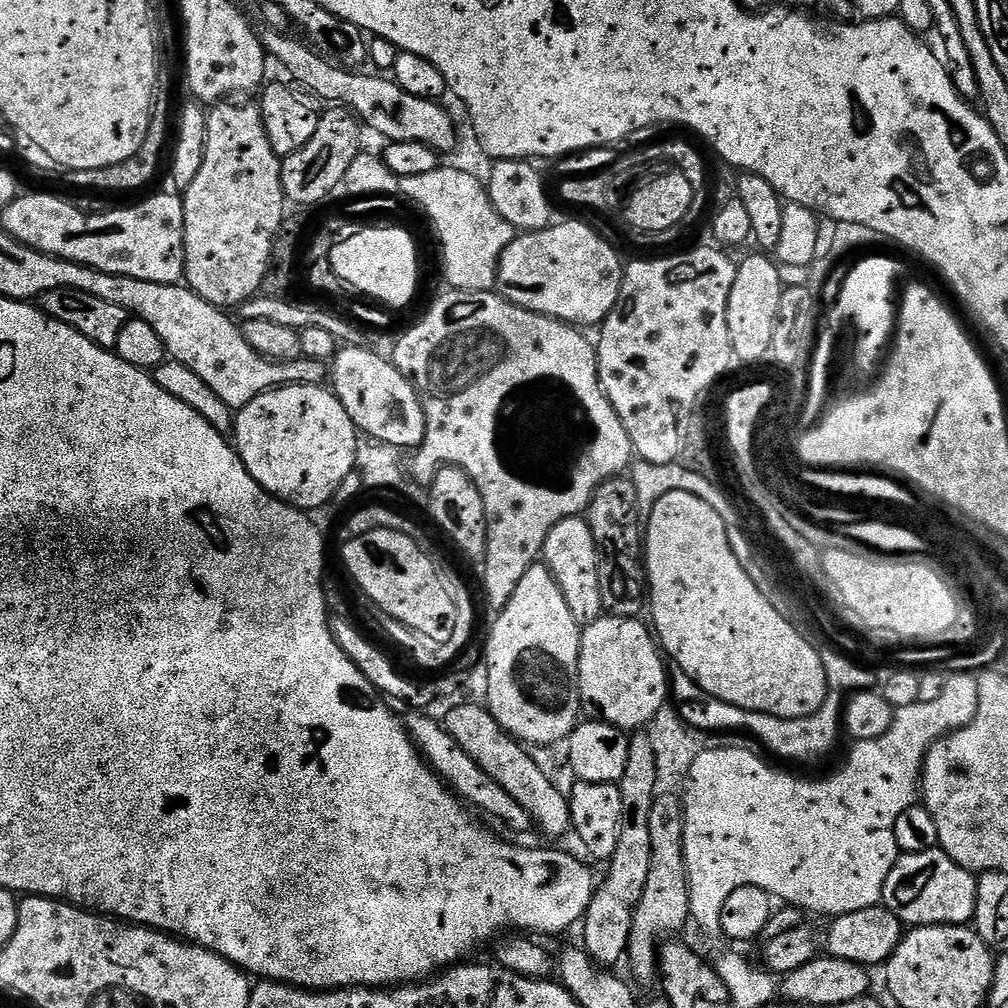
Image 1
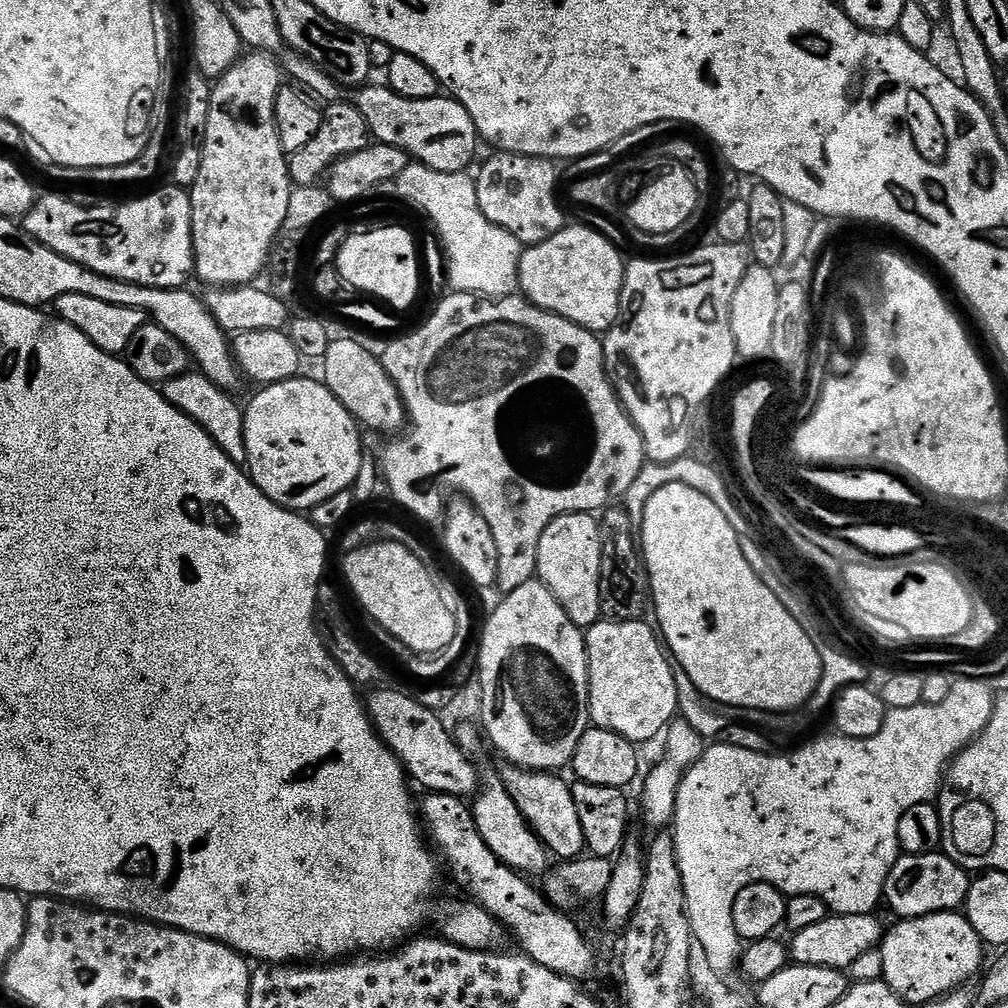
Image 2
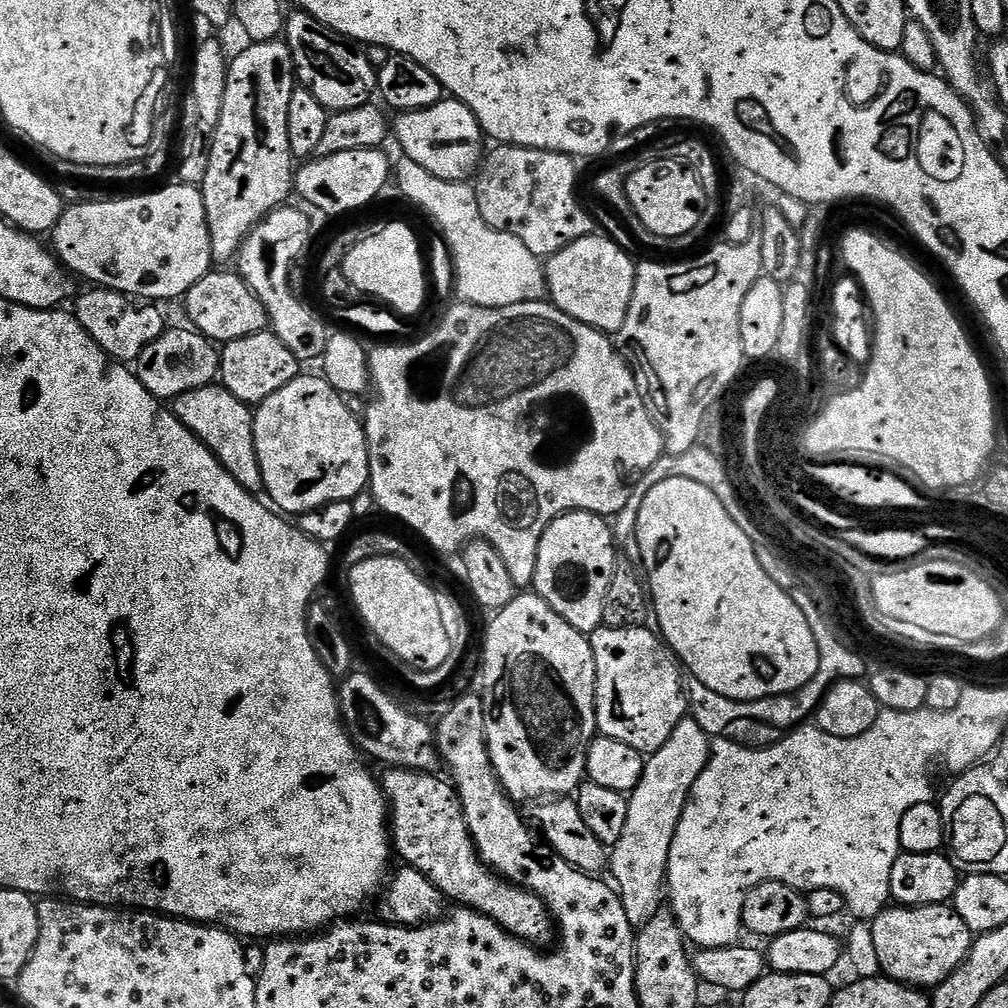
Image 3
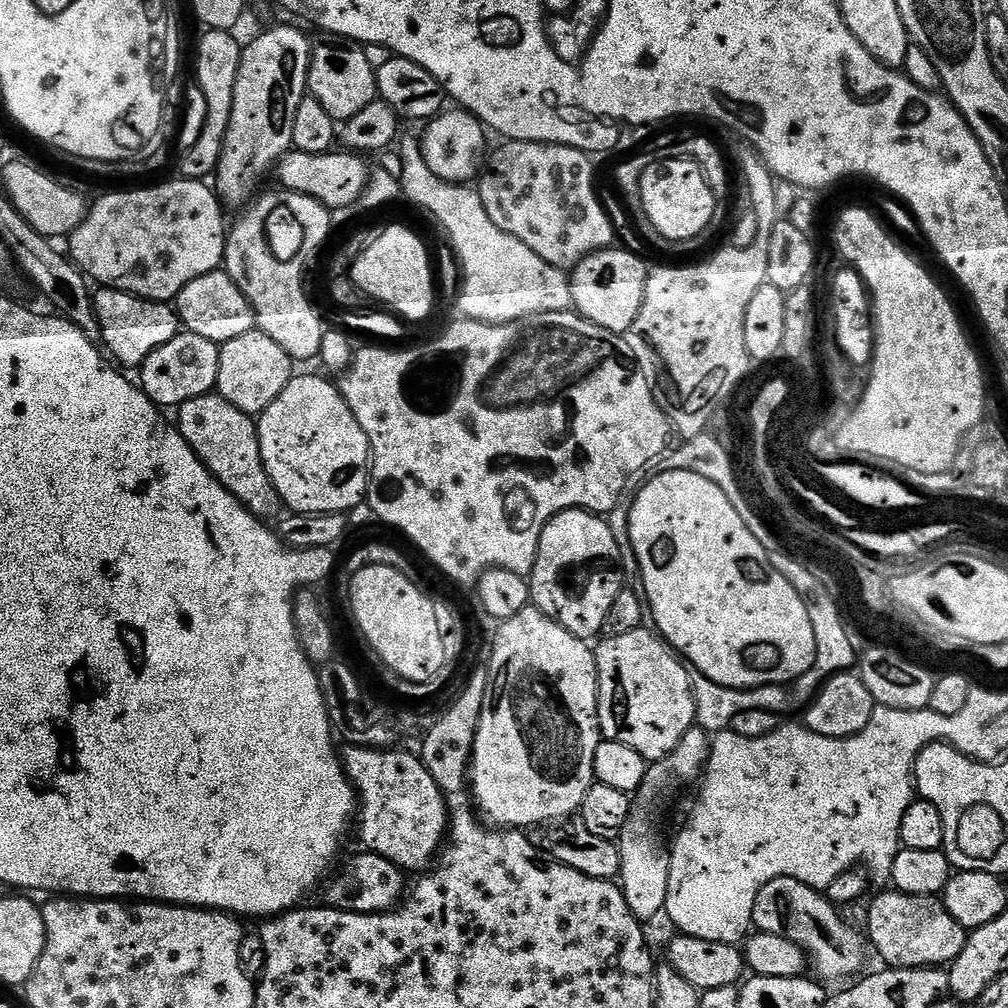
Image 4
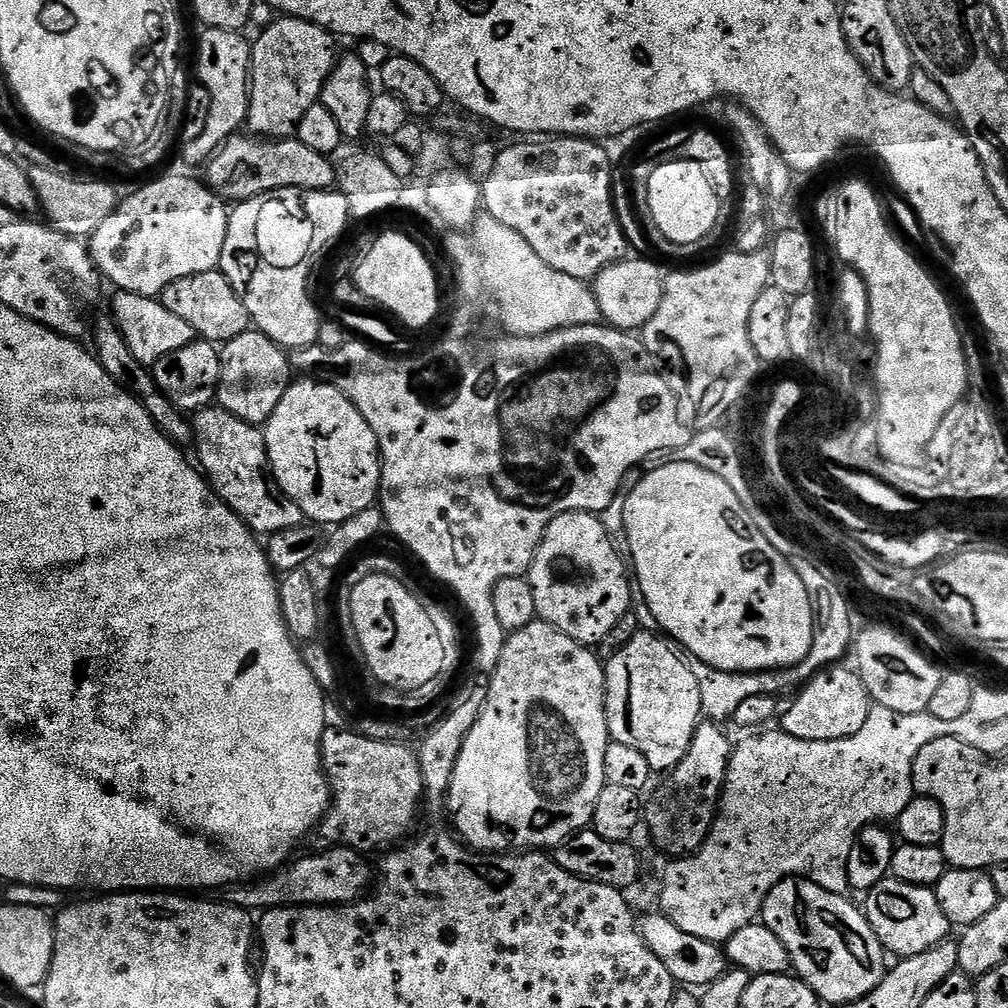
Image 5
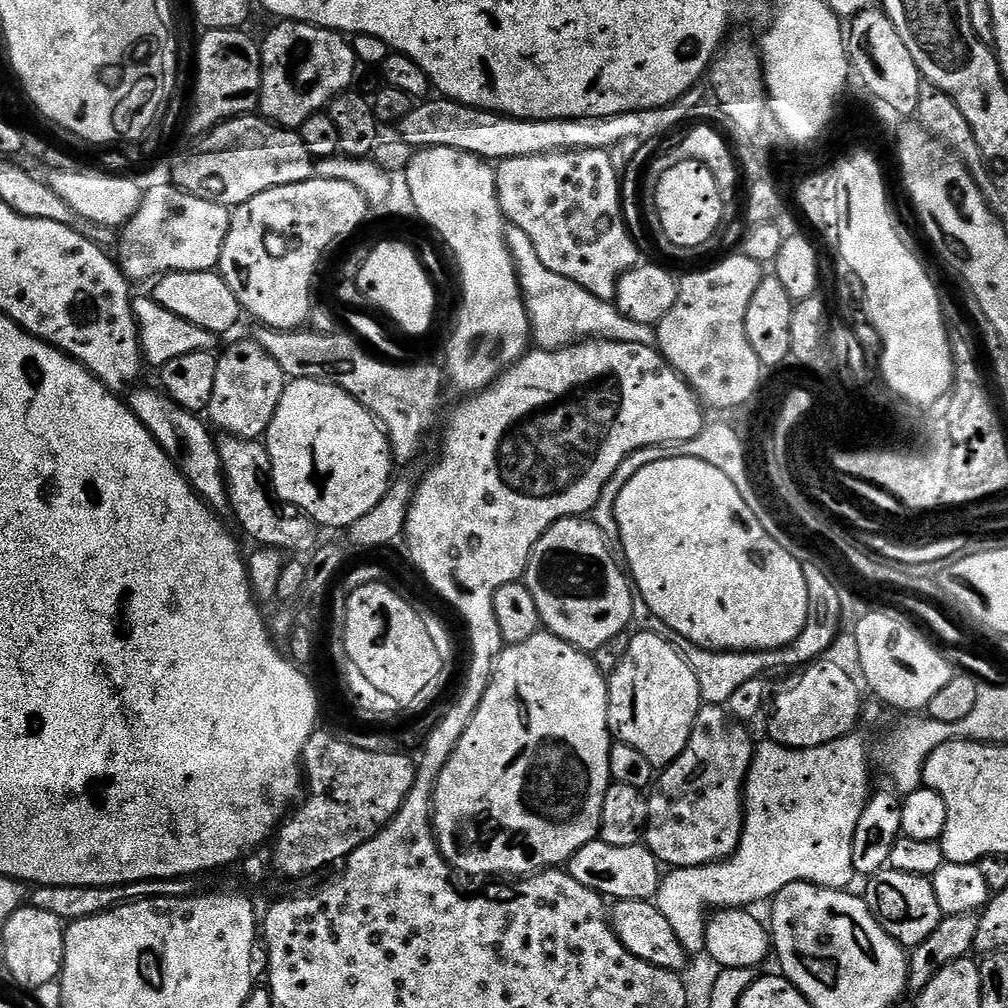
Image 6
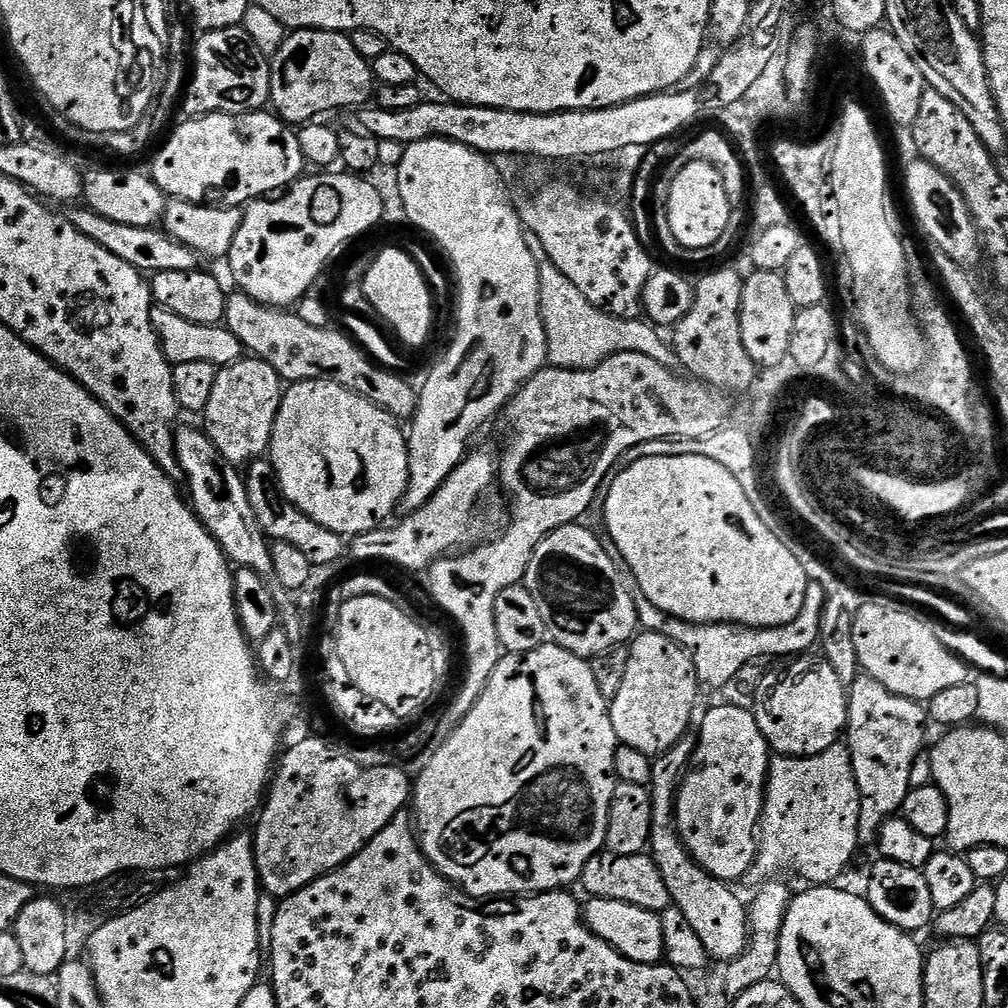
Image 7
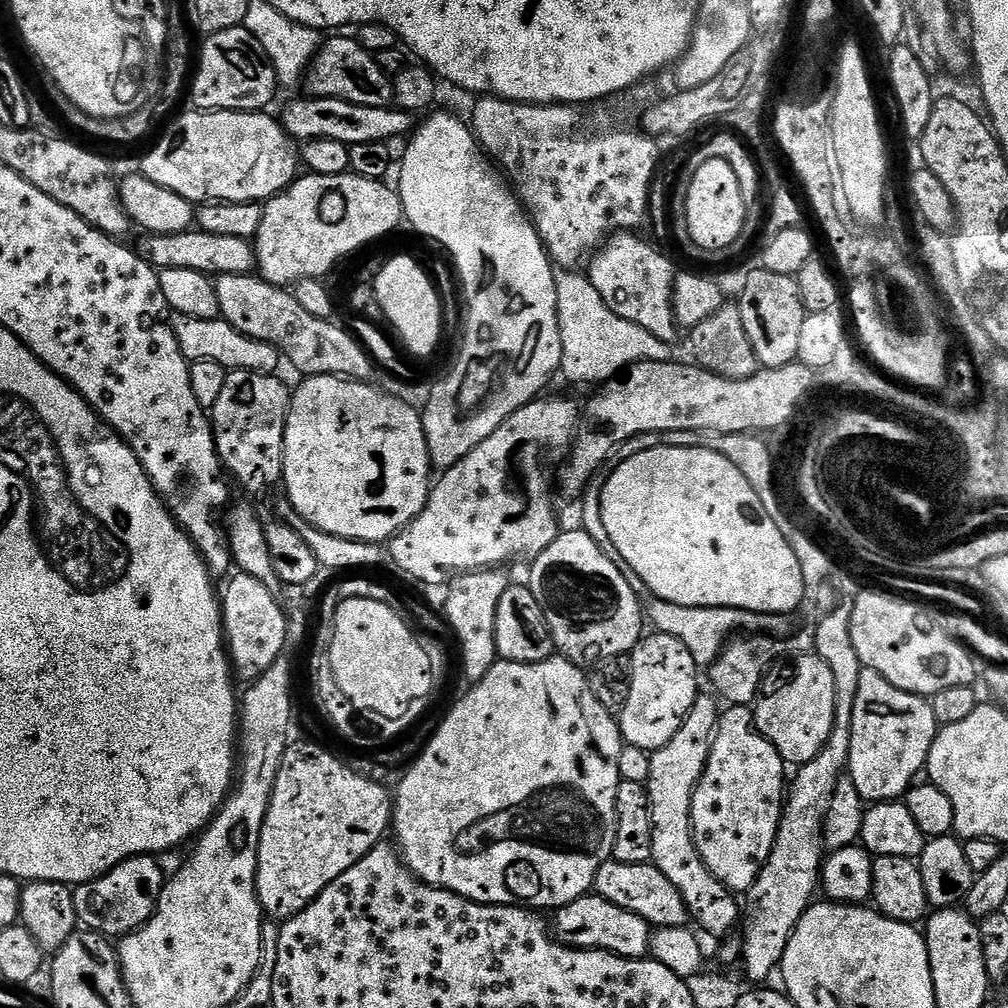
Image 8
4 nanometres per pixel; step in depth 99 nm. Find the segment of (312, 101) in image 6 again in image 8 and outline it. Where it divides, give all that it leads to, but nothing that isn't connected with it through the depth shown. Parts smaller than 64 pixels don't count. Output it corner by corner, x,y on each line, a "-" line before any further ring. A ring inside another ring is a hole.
336,34
333,40
325,39
308,66
306,85
313,97
321,100
345,100
358,106
386,108
393,103
392,81
380,69
375,55
367,52
348,34

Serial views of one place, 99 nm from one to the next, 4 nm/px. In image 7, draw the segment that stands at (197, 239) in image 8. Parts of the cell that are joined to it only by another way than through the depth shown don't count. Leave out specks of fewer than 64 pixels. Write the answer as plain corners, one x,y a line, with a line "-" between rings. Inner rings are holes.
87,206
69,207
66,215
74,227
82,230
82,234
86,234
86,238
98,242
102,250
110,250
110,254
118,254
122,262
130,262
130,266
134,266
142,273
155,274
166,270
195,272
201,267
200,253
175,240
169,232
164,231
163,227
143,228
142,226
126,226
126,222
110,222
110,218
102,218
102,214
98,214
93,208

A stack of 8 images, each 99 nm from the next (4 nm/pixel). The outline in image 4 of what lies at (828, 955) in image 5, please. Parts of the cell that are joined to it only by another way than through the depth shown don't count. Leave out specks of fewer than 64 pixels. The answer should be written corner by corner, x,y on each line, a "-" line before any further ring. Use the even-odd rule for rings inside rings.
783,876
762,886
758,902
754,902
752,923
766,934
790,938
790,942
807,954
817,977
825,981
844,980
847,976
855,977
855,972
863,966
866,944
861,933
859,936
836,912
839,912
837,905
831,904
823,891
806,886
792,876

